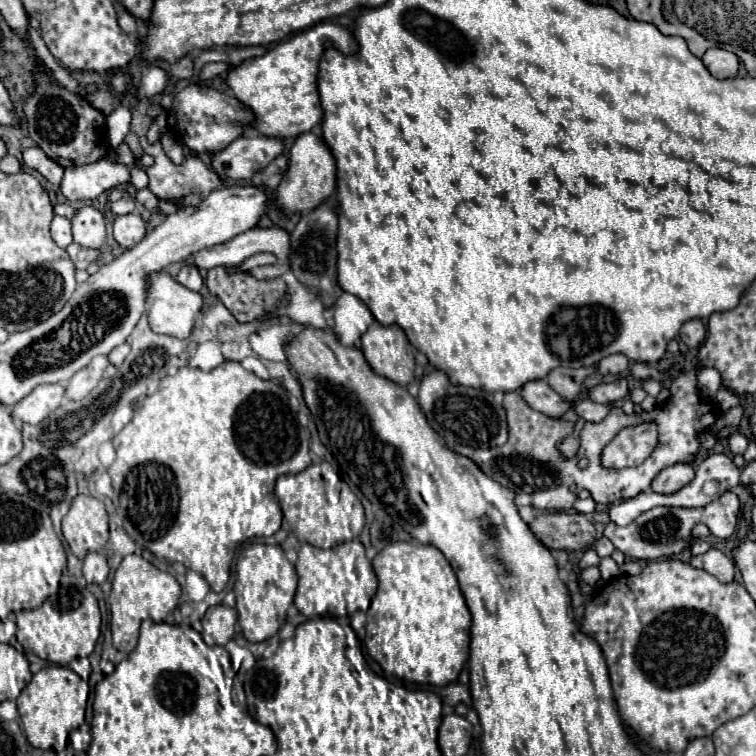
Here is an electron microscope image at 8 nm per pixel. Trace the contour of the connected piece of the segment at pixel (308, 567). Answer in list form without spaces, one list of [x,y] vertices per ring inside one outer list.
[[[359,540],[343,542],[335,548],[323,550],[311,544],[303,544],[295,562],[299,574],[299,586],[295,594],[295,606],[307,618],[311,616],[350,616],[356,611],[366,612],[374,597],[378,581],[371,562],[365,558],[365,548]]]

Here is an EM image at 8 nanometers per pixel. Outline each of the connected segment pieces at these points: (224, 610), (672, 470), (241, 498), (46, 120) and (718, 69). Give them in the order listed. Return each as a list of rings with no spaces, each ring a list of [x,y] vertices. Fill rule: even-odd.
[[[225,604],[211,606],[203,620],[203,640],[209,646],[225,646],[233,634],[235,634],[235,624],[237,624],[237,612],[235,608],[229,608]]]
[[[673,464],[663,468],[651,482],[651,490],[657,494],[675,494],[695,478],[695,470],[689,464]]]
[[[223,362],[221,366],[217,366],[211,372],[203,372],[199,368],[185,366],[185,368],[179,368],[179,372],[175,376],[165,376],[159,382],[157,392],[143,398],[135,406],[133,420],[113,438],[113,446],[115,446],[117,458],[109,466],[109,476],[113,480],[113,498],[111,500],[117,506],[117,512],[123,518],[129,518],[131,524],[137,528],[143,548],[147,548],[157,558],[167,558],[171,562],[179,562],[185,568],[201,574],[213,592],[221,592],[227,586],[229,568],[231,568],[231,560],[233,560],[237,544],[241,544],[249,538],[257,538],[257,536],[273,536],[281,528],[281,508],[279,508],[277,498],[273,496],[273,486],[275,486],[277,476],[297,474],[311,464],[309,440],[303,438],[303,434],[301,434],[301,426],[299,426],[293,410],[289,408],[285,390],[271,380],[257,378],[253,372],[245,370],[239,362]]]
[[[39,72],[37,88],[25,102],[25,118],[29,122],[29,136],[63,168],[95,162],[109,150],[103,112],[95,110],[83,96],[71,94],[67,88],[51,86],[43,72]]]
[[[709,48],[703,54],[703,64],[715,78],[735,78],[739,68],[739,58],[723,48]]]

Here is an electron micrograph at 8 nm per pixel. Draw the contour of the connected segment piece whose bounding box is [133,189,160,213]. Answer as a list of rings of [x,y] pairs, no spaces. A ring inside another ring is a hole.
[[[149,189],[138,190],[133,198],[140,201],[150,212],[160,213],[158,198],[150,192]]]

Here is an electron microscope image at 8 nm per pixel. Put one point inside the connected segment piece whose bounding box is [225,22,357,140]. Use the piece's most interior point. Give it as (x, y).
(280, 87)

